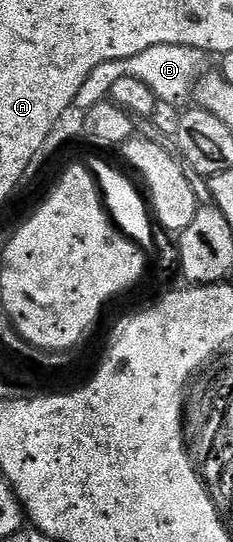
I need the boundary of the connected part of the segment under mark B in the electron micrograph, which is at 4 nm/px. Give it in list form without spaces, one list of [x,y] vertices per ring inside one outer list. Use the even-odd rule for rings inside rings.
[[[160,44],[140,52],[140,56],[132,56],[124,60],[112,60],[108,64],[100,64],[88,72],[88,78],[76,92],[76,100],[73,109],[85,112],[93,108],[98,102],[103,101],[109,95],[112,84],[120,80],[120,76],[133,76],[135,80],[141,80],[148,84],[159,102],[172,102],[182,104],[185,98],[189,99],[194,92],[194,86],[203,74],[207,73],[208,55],[205,50],[177,46],[176,44]]]

